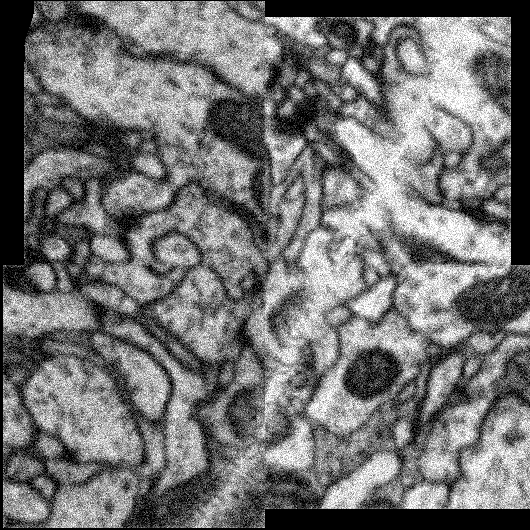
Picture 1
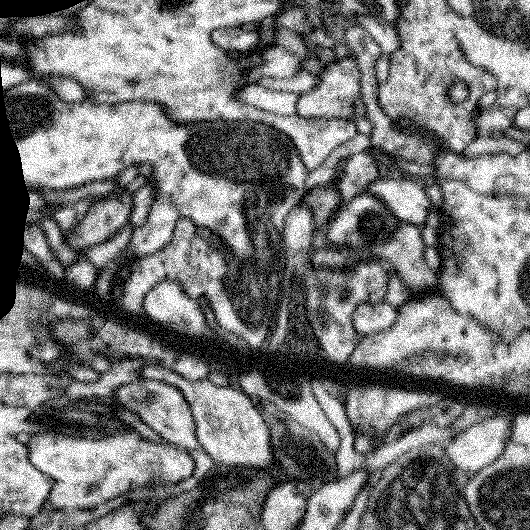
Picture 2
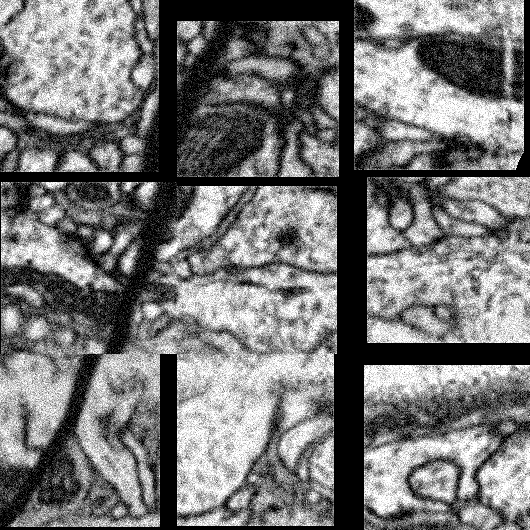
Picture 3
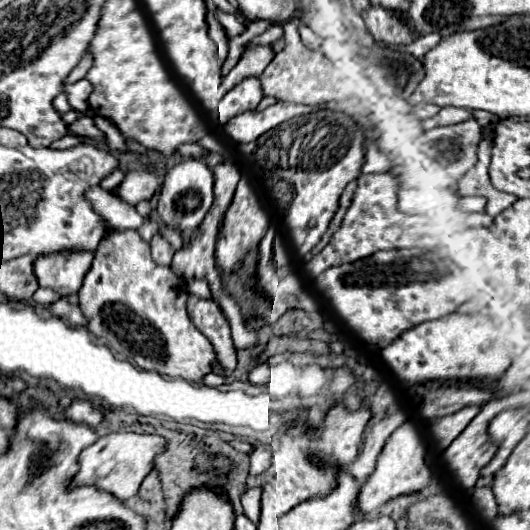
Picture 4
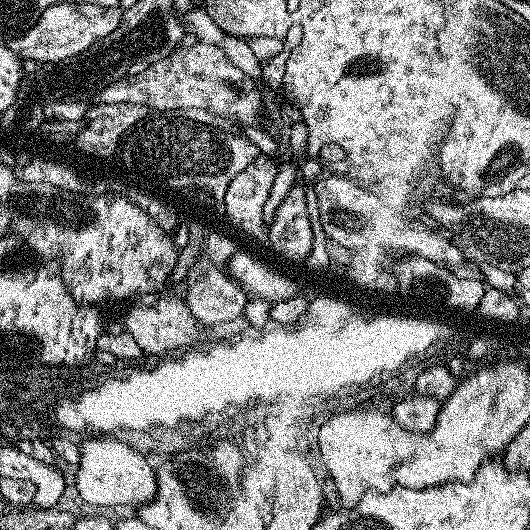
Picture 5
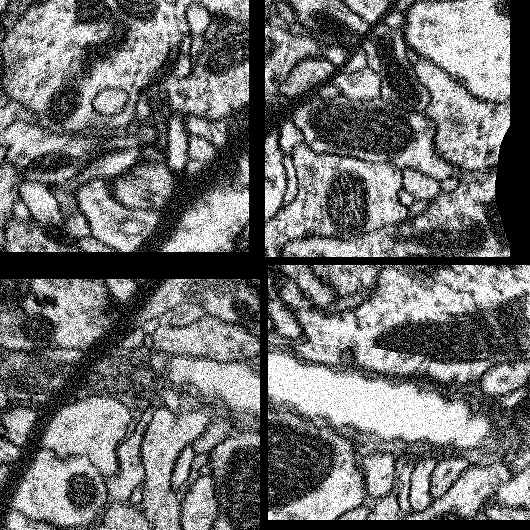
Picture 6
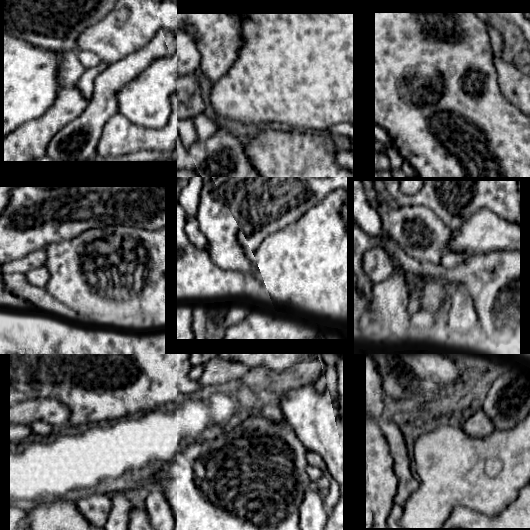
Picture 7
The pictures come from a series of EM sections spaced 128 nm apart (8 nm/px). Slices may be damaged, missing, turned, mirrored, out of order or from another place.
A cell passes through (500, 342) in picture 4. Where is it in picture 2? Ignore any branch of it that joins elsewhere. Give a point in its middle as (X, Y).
(123, 374)

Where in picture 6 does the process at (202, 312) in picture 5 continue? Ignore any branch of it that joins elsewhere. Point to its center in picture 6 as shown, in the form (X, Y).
(184, 315)

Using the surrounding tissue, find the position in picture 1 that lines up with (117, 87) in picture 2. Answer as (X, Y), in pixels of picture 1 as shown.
(139, 39)

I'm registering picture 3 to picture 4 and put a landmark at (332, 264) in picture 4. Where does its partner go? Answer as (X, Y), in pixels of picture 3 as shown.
(226, 265)

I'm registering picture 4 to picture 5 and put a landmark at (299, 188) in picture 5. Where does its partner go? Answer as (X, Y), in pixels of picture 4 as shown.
(225, 180)

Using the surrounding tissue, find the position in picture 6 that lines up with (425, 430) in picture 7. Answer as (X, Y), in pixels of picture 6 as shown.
(117, 401)

